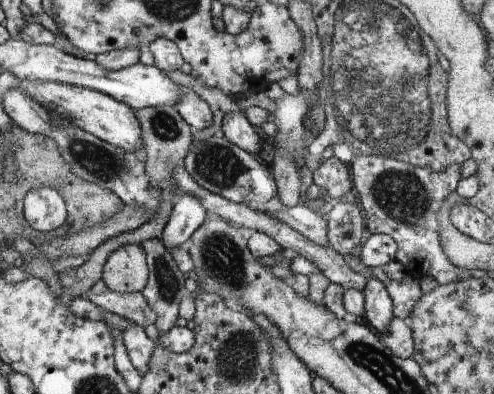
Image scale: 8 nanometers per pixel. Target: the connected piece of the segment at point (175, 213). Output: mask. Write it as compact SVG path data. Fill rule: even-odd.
M185 195L176 200L160 238L169 250L188 246L193 233L206 218L207 209L202 202L193 195Z

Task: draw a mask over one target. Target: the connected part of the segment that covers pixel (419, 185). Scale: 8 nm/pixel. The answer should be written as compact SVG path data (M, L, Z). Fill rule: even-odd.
M362 151L361 156L357 156L350 163L351 176L354 186L360 194L362 207L366 212L367 235L375 233L383 233L389 235L395 241L396 255L394 260L401 263L407 274L418 280L422 276L432 276L439 285L455 283L461 279L465 279L471 275L466 269L460 269L453 264L439 245L439 223L437 222L437 214L441 208L441 202L455 191L457 182L463 177L459 171L460 165L452 164L445 171L431 172L427 167L416 167L395 160L393 157L369 155Z

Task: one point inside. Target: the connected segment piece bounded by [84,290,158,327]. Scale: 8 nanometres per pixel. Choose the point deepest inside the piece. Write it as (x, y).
(135, 307)

